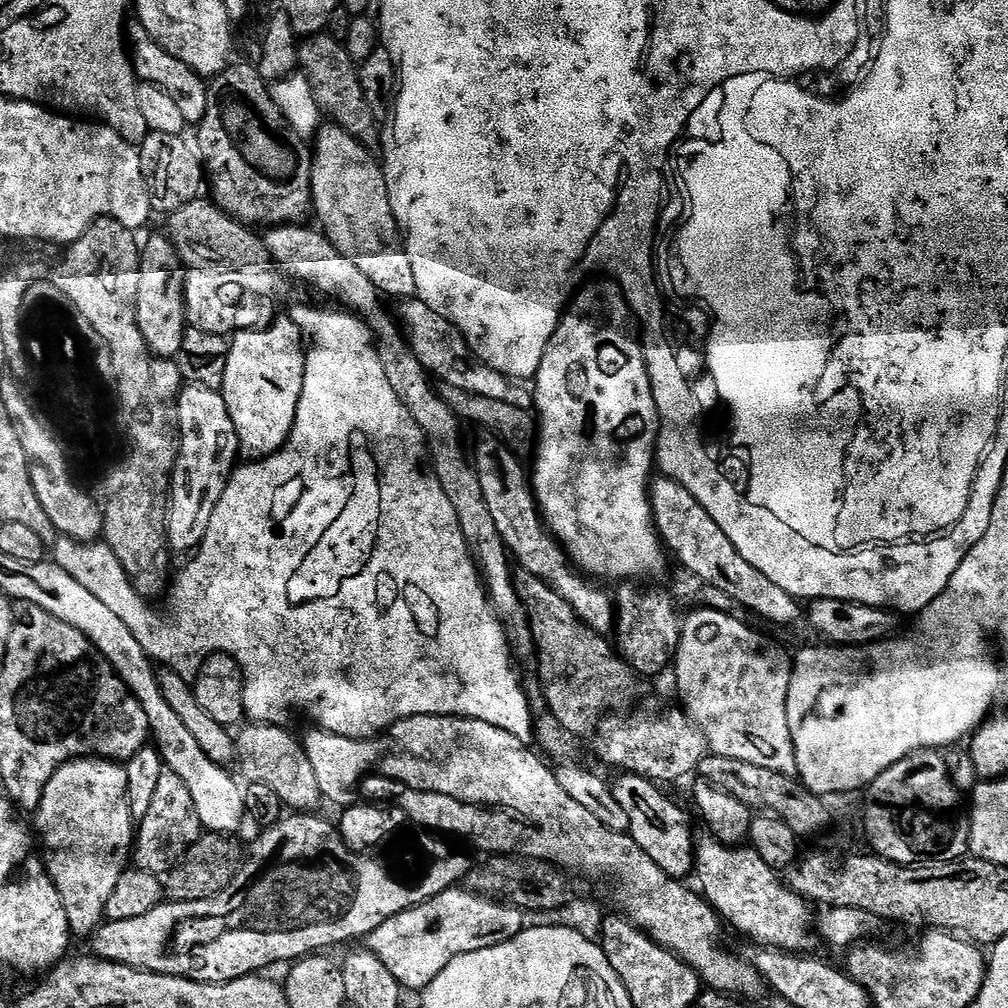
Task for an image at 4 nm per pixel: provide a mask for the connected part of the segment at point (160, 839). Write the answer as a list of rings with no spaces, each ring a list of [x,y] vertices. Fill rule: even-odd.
[[[165,770],[158,778],[158,787],[154,790],[154,798],[150,798],[150,810],[138,821],[138,831],[134,836],[135,867],[155,876],[163,877],[172,871],[179,862],[198,842],[202,835],[198,810],[194,810],[194,797],[186,782],[178,778],[178,774]]]

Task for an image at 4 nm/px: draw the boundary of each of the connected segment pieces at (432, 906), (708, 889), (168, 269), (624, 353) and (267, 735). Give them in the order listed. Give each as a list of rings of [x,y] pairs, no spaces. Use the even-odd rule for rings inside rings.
[[[457,886],[448,888],[442,894],[430,898],[425,904],[407,908],[402,914],[382,922],[378,930],[374,930],[366,938],[367,951],[378,954],[386,968],[394,978],[398,978],[401,989],[417,988],[423,990],[462,954],[474,954],[474,950],[490,950],[490,946],[502,946],[502,942],[510,942],[526,927],[526,913],[520,908],[502,904],[498,900],[489,900],[486,896],[477,896],[475,892]]]
[[[707,834],[701,836],[701,840],[699,837],[694,844],[694,880],[700,883],[700,885],[698,885],[699,891],[702,893],[704,899],[711,904],[712,909],[715,910],[716,915],[720,917],[721,921],[723,921],[725,925],[733,924],[742,935],[749,936],[749,938],[752,939],[749,941],[755,942],[757,945],[765,948],[783,948],[785,952],[794,952],[797,954],[807,953],[809,949],[811,949],[808,947],[812,944],[812,936],[814,940],[814,916],[812,920],[811,910],[813,911],[813,909],[810,907],[809,901],[803,900],[798,893],[785,886],[778,877],[778,872],[768,866],[751,846],[729,846],[718,842],[713,836]]]
[[[167,235],[152,236],[148,241],[143,241],[138,274],[138,327],[152,355],[160,356],[163,360],[180,355],[182,338],[189,327],[184,305],[185,273],[180,255]]]
[[[593,279],[572,297],[546,346],[546,354],[542,354],[535,384],[538,439],[534,444],[536,461],[532,468],[530,464],[530,483],[549,532],[560,541],[573,565],[583,575],[597,581],[636,582],[644,578],[640,576],[662,571],[666,549],[652,521],[650,495],[660,412],[656,409],[644,361],[644,345],[634,323],[633,310],[615,280]]]
[[[255,722],[241,727],[235,733],[236,758],[240,764],[239,775],[245,776],[248,784],[270,786],[278,794],[283,807],[296,814],[308,814],[322,804],[318,778],[314,769],[310,767],[310,758],[306,758],[306,750],[299,739],[296,740],[287,731],[287,727],[279,724],[257,724]],[[244,728],[244,729],[243,729]]]

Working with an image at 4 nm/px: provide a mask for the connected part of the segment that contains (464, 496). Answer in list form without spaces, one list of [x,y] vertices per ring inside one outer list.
[[[303,223],[282,224],[269,227],[265,231],[268,233],[263,233],[262,239],[271,263],[281,273],[289,272],[296,279],[305,280],[320,291],[336,296],[344,303],[341,305],[345,309],[351,310],[368,325],[369,330],[374,334],[376,353],[378,358],[382,358],[382,370],[386,370],[386,379],[389,380],[390,387],[394,389],[394,394],[398,394],[402,406],[410,410],[414,422],[418,422],[422,430],[424,440],[428,444],[428,459],[432,465],[432,473],[438,478],[442,490],[446,490],[446,498],[450,498],[450,506],[454,506],[454,514],[458,514],[458,526],[466,538],[468,548],[472,551],[476,569],[480,571],[484,590],[488,594],[488,602],[502,622],[504,632],[508,635],[509,645],[516,650],[531,649],[533,647],[532,623],[528,621],[528,612],[524,609],[524,603],[516,589],[514,564],[510,559],[508,548],[502,542],[502,534],[498,534],[498,525],[490,515],[486,494],[482,494],[480,475],[474,464],[472,468],[467,454],[464,453],[460,417],[454,414],[454,410],[450,410],[450,406],[446,406],[433,377],[429,375],[408,345],[397,317],[393,313],[392,316],[388,313],[388,308],[384,305],[385,297],[374,286],[374,282],[370,282],[370,278],[366,278],[366,274],[362,274],[362,270],[358,270],[358,266],[354,266],[354,262],[350,262],[346,254],[339,252],[323,231],[315,227],[314,229],[304,227]]]

